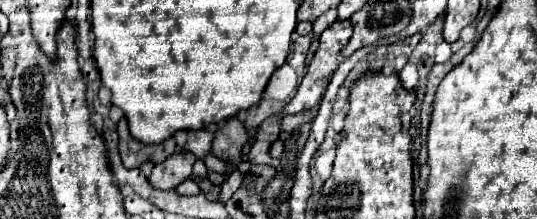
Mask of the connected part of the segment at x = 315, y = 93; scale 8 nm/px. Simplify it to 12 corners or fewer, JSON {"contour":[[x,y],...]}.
{"contour":[[336,20],[320,36],[308,72],[286,114],[314,108],[352,36],[350,20]]}

